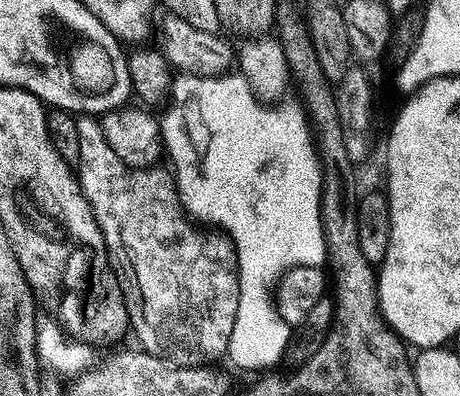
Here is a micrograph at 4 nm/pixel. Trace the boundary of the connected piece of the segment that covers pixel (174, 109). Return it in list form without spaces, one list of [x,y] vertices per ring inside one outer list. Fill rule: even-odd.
[[[232,71],[221,72],[219,75],[211,76],[197,76],[195,73],[180,73],[179,75],[173,76],[170,84],[170,92],[166,97],[166,104],[163,106],[164,117],[159,118],[160,122],[160,139],[162,142],[163,152],[166,154],[166,157],[169,157],[172,160],[172,169],[171,172],[174,174],[174,186],[175,193],[177,195],[178,201],[182,206],[182,209],[189,218],[195,219],[197,217],[200,221],[205,221],[208,225],[217,225],[220,230],[226,234],[227,240],[230,242],[236,259],[236,279],[238,281],[238,315],[234,319],[234,331],[230,331],[230,343],[228,344],[228,352],[226,354],[227,360],[232,360],[234,364],[237,365],[240,369],[256,369],[255,371],[266,371],[271,367],[276,367],[280,361],[280,356],[288,349],[288,340],[291,339],[292,333],[294,333],[293,326],[288,325],[277,313],[276,307],[274,304],[273,296],[270,294],[270,290],[273,288],[274,282],[279,278],[280,274],[284,273],[287,269],[293,269],[296,265],[314,265],[317,267],[323,266],[325,262],[328,261],[328,244],[324,238],[324,227],[322,225],[322,215],[320,214],[320,200],[322,199],[322,175],[324,174],[323,169],[320,168],[320,154],[318,152],[318,146],[314,140],[314,129],[308,120],[308,114],[303,104],[299,100],[296,101],[284,101],[281,105],[274,105],[278,103],[265,103],[252,91],[252,85],[246,80],[246,78],[240,76],[239,72]]]

